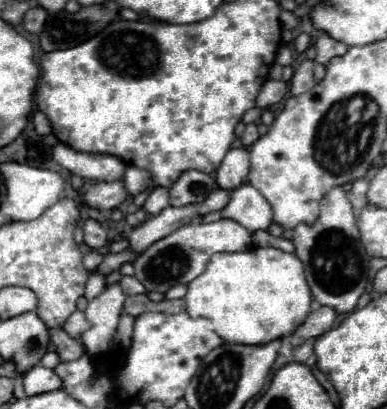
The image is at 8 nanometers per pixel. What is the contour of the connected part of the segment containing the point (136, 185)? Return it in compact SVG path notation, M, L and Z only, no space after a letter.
M127 166L125 176L123 176L123 182L125 182L129 194L133 194L133 196L139 194L139 192L143 192L145 188L153 186L151 174L149 174L147 170L143 170L143 168L135 168L135 166Z

